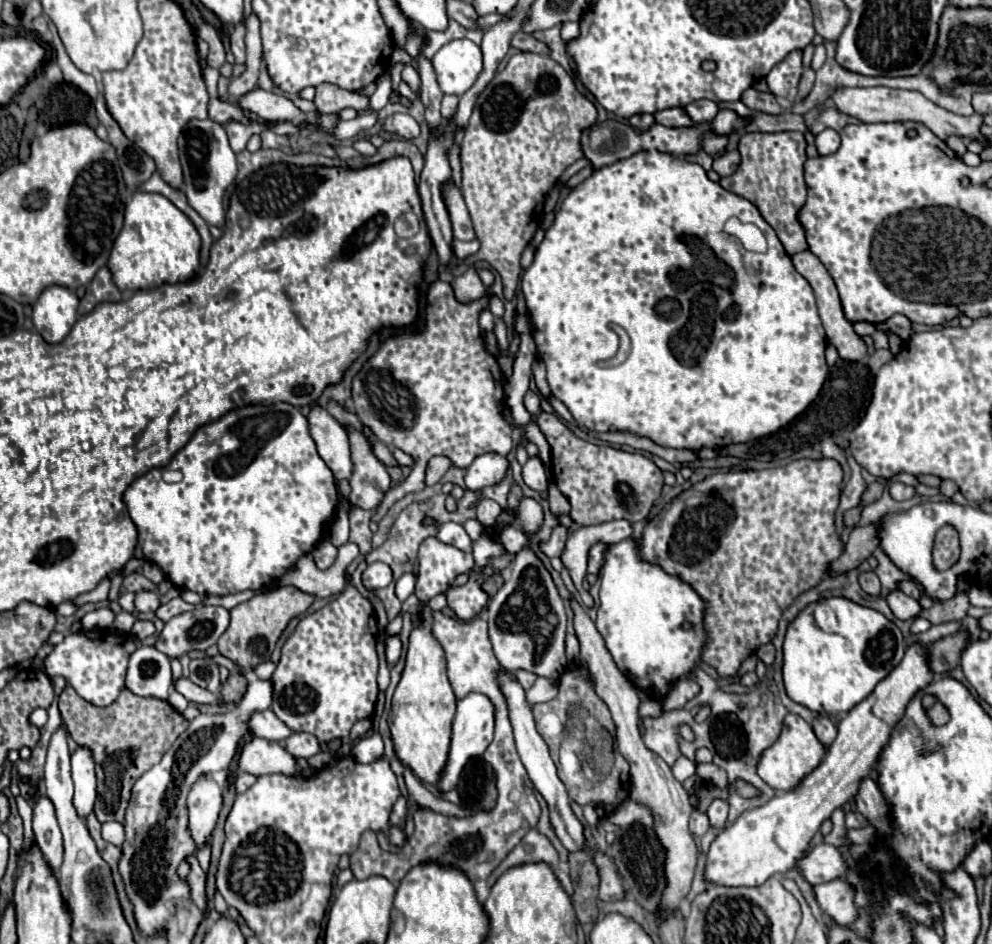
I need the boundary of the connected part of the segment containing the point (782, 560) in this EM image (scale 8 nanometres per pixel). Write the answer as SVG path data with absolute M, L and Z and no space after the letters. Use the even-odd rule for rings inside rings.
M798 459L798 461L788 463L786 467L776 467L776 469L716 473L716 475L710 475L704 481L696 483L696 487L692 485L690 489L682 491L678 497L674 497L670 503L666 503L662 507L662 511L646 525L646 529L642 533L642 539L640 539L642 541L642 557L646 557L646 561L654 561L656 565L662 565L662 569L666 569L666 573L680 575L686 583L694 585L694 589L708 601L708 609L706 609L706 617L704 617L704 625L706 625L706 631L708 631L708 643L702 651L702 661L712 665L718 671L720 677L736 675L742 659L752 655L760 645L770 643L776 629L778 629L778 621L780 621L780 615L784 613L784 609L788 609L788 605L798 595L802 595L802 593L810 591L812 587L816 587L826 577L828 565L834 559L840 557L843 544L840 537L836 535L836 529L834 529L834 515L836 515L838 501L840 501L842 477L844 477L842 467L834 459Z

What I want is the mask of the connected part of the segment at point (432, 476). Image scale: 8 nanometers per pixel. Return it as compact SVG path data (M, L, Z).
M436 455L428 461L428 467L426 467L426 485L434 485L442 479L442 475L450 469L450 459L444 457L444 455Z

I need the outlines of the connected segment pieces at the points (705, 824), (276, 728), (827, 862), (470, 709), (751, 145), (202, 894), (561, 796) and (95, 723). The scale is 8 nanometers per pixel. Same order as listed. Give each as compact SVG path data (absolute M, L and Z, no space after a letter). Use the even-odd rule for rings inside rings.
M692 811L690 815L690 831L698 837L702 837L710 827L710 821L708 821L708 815L706 813L700 813L700 811Z
M272 709L252 713L246 725L254 737L268 741L284 741L292 733L290 729L286 729L286 725L282 725L282 721L278 721Z
M828 843L816 845L806 857L802 857L802 861L798 861L798 867L810 885L844 879L850 871L842 851Z
M470 693L468 697L460 699L458 709L456 709L456 717L452 723L452 739L450 739L448 759L446 759L446 765L440 773L440 781L434 785L438 789L438 793L448 793L456 787L464 765L470 759L480 757L486 751L486 747L492 741L492 735L494 735L494 705L490 705L490 699L482 693Z
M798 131L786 133L744 133L738 145L742 155L740 167L736 173L722 177L720 185L736 193L750 203L754 203L764 217L764 221L776 231L780 243L788 255L808 249L806 235L798 223L798 209L806 201L806 183L804 183L804 161L806 161L806 139Z
M190 855L185 862L191 864L191 870L186 880L190 883L190 896L196 906L206 906L206 874L200 867L195 855Z
M504 671L500 677L500 687L502 687L502 693L506 693L506 701L508 701L508 709L510 709L510 721L512 721L512 727L514 727L514 737L516 737L516 749L518 749L518 755L528 771L528 777L532 779L536 791L546 799L548 803L548 809L550 809L550 823L560 839L560 843L570 851L588 851L588 845L586 845L586 837L584 837L584 825L582 821L574 815L572 807L570 807L570 799L568 799L568 793L562 785L562 781L558 779L556 775L556 765L554 761L550 759L550 753L548 753L548 747L544 743L544 739L540 737L540 733L536 731L536 725L534 725L534 717L532 717L532 707L530 703L526 701L526 695L524 695L524 689L520 687L520 683L514 679L512 673Z
M66 685L60 693L60 713L72 739L92 751L98 779L98 799L94 805L94 813L100 823L122 823L134 781L162 759L162 755L188 725L188 721L176 709L172 709L168 701L138 697L128 689L120 693L114 705L98 709L94 705L86 705L86 701L82 701L82 697L78 697L74 689Z

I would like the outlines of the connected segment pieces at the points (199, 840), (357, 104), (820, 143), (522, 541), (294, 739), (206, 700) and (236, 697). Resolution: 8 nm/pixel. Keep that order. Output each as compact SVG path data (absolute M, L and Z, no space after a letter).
M202 775L188 791L188 813L190 813L188 829L198 847L210 841L220 807L222 807L220 785L210 775Z
M322 83L316 87L314 105L320 113L336 113L346 107L354 107L354 109L362 111L368 105L368 97L360 97L358 93L346 91L332 83Z
M824 129L822 133L816 135L816 149L820 155L836 153L838 147L840 147L840 135L834 129Z
M506 525L502 527L496 537L494 537L508 553L518 553L520 549L524 549L526 545L526 535L518 529L518 527L512 527L512 525Z
M292 733L286 739L286 751L294 757L312 757L320 751L320 745L316 741L316 737L310 737L310 733Z
M184 677L176 683L176 691L182 693L190 703L196 703L196 705L220 705L222 703L222 697L218 693L210 693L208 689L202 689Z
M230 673L228 679L222 683L222 697L224 697L224 701L240 701L244 691L246 691L246 677L244 677L244 673Z

